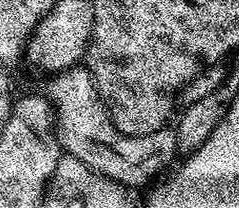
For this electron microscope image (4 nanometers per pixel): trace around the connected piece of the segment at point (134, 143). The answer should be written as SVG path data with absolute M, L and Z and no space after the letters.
M77 65L55 72L51 79L52 88L46 95L54 108L56 139L71 158L82 161L125 189L147 188L157 178L155 175L172 158L177 158L175 130L155 131L153 135L123 135L116 128L87 66Z

